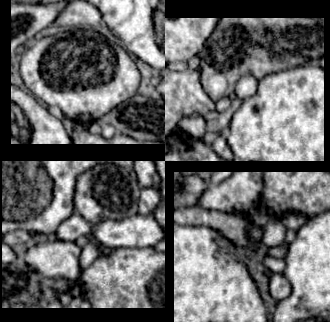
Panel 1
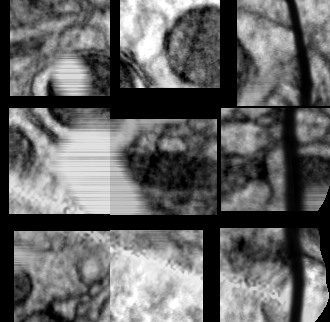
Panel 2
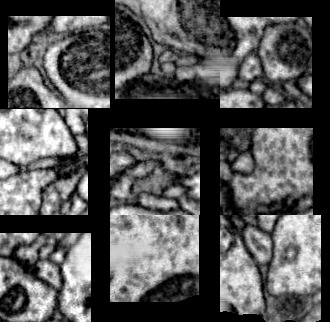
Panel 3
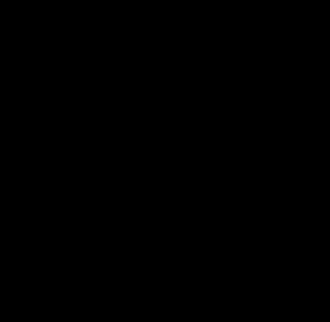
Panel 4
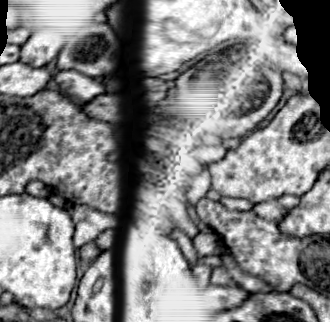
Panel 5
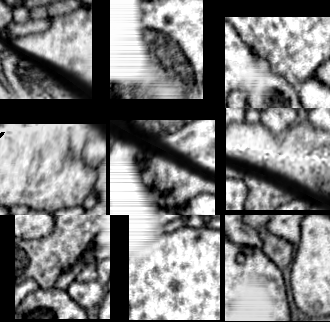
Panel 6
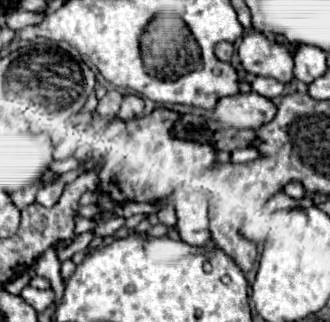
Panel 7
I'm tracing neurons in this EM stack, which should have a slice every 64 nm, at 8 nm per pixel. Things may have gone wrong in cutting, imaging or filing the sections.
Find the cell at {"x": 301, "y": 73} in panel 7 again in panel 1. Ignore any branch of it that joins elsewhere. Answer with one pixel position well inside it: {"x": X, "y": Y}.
{"x": 147, "y": 171}

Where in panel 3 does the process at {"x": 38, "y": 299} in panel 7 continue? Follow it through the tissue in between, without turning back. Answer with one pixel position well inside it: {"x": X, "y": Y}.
{"x": 45, "y": 270}

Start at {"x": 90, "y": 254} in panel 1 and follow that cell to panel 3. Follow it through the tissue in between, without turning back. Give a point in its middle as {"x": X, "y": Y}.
{"x": 272, "y": 98}

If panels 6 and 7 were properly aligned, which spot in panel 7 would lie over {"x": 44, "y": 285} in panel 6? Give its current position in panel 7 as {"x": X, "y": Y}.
{"x": 1, "y": 286}

